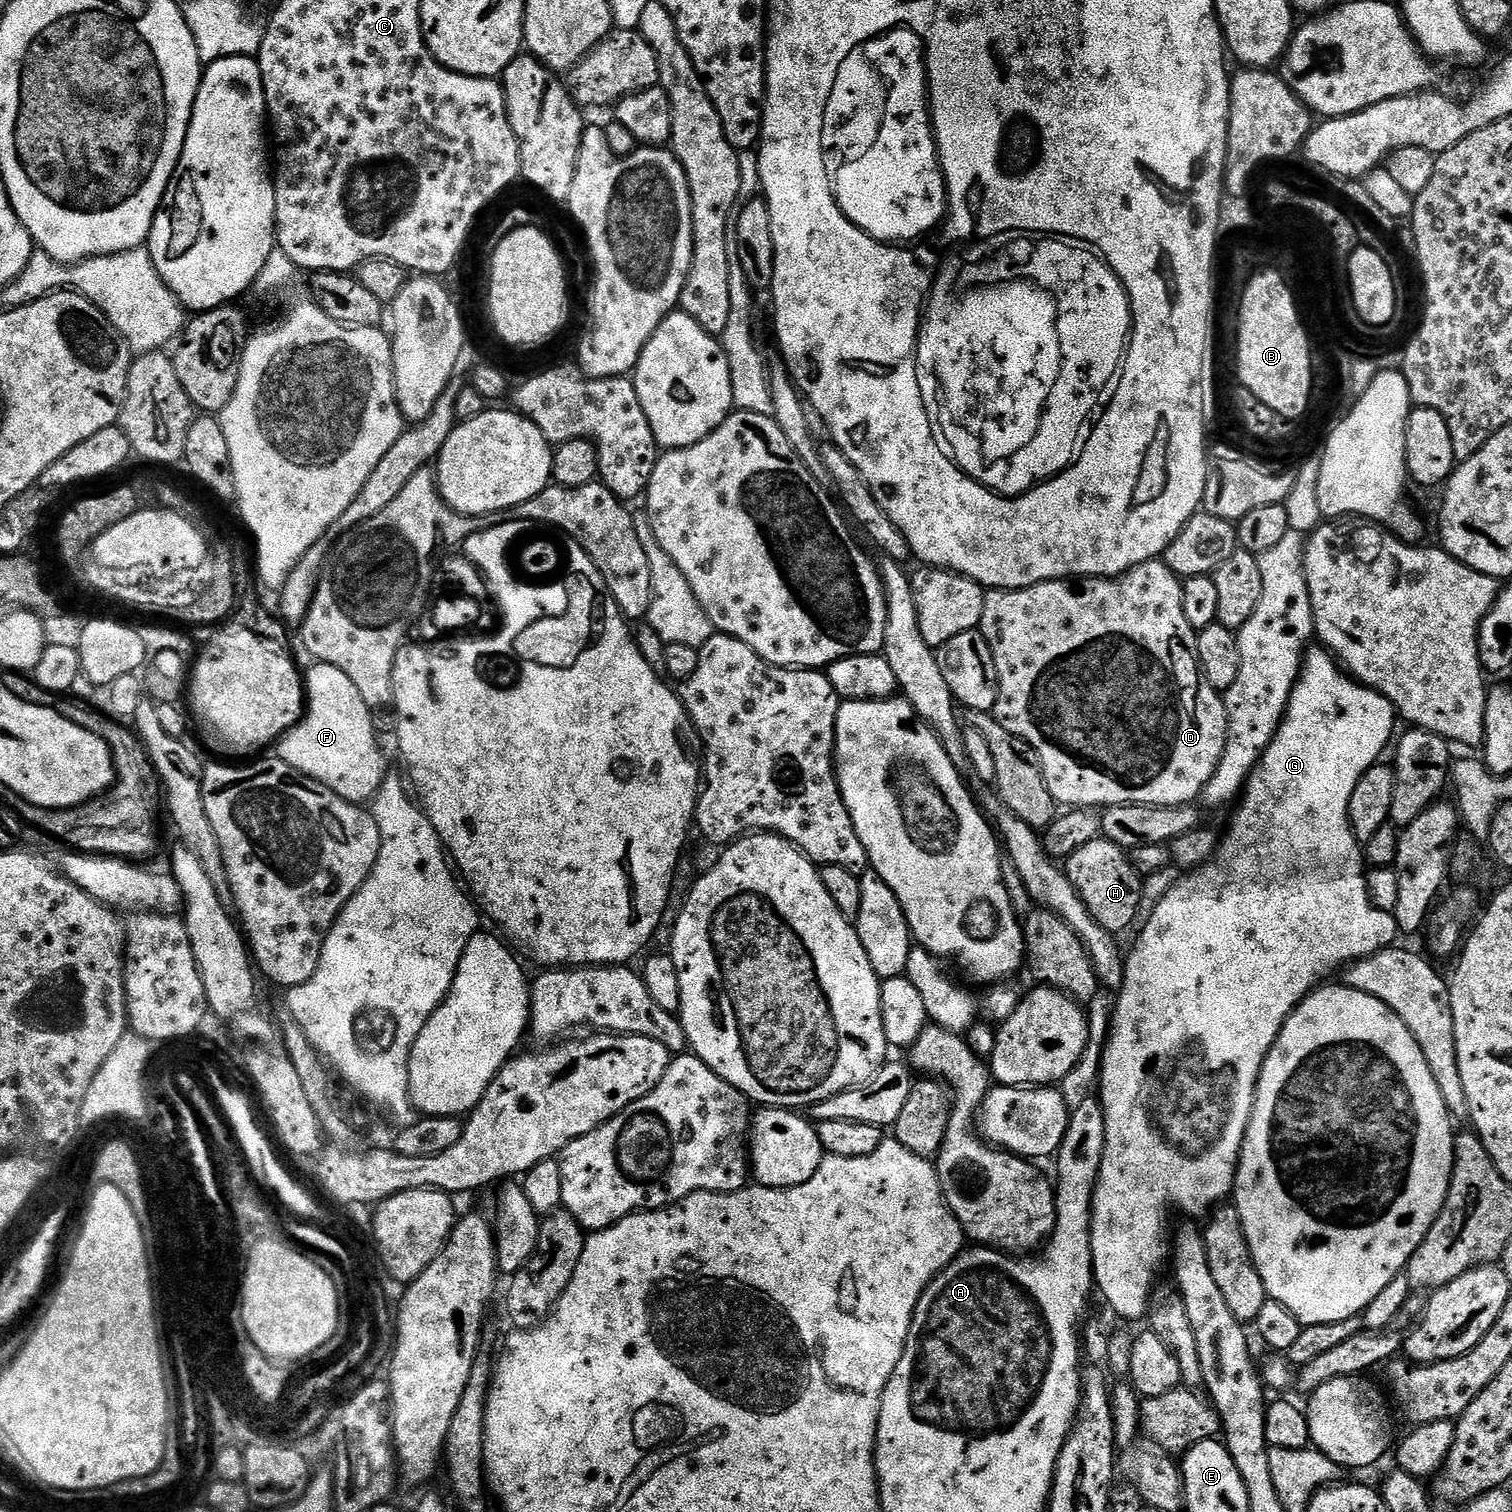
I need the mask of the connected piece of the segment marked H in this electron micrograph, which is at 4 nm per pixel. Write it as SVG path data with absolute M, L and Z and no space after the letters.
M1103 838L1091 840L1082 846L1082 850L1074 850L1074 854L1068 857L1066 871L1074 890L1078 890L1086 910L1090 910L1098 926L1113 934L1121 934L1135 922L1140 912L1142 877L1129 862L1125 849Z

